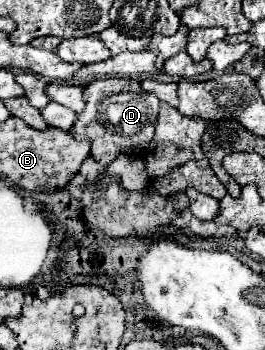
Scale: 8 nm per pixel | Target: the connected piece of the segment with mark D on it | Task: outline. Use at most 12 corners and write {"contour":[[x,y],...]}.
{"contour":[[135,78],[85,86],[71,134],[107,166],[139,154],[159,104]]}

